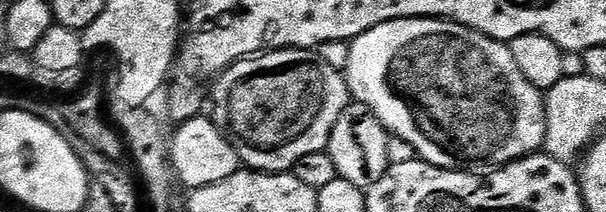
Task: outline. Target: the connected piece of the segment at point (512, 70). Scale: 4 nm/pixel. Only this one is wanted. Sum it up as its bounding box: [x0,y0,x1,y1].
[346,18,546,170]

